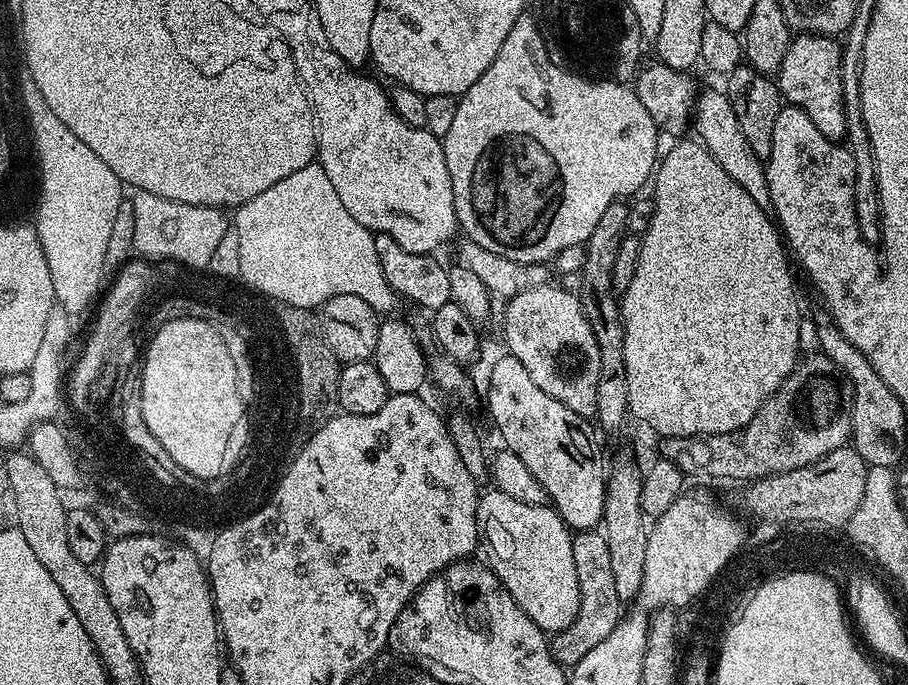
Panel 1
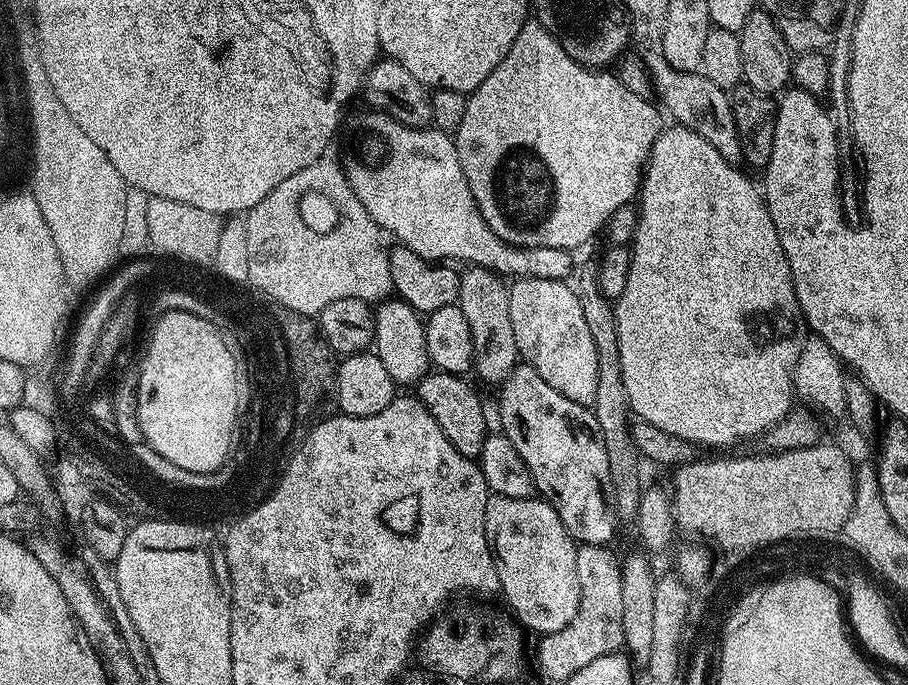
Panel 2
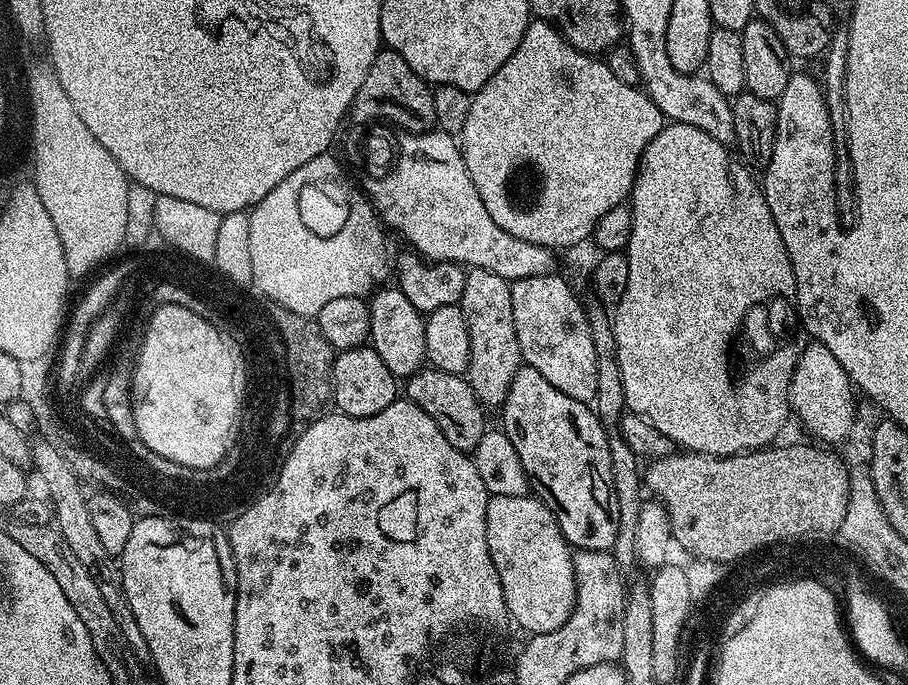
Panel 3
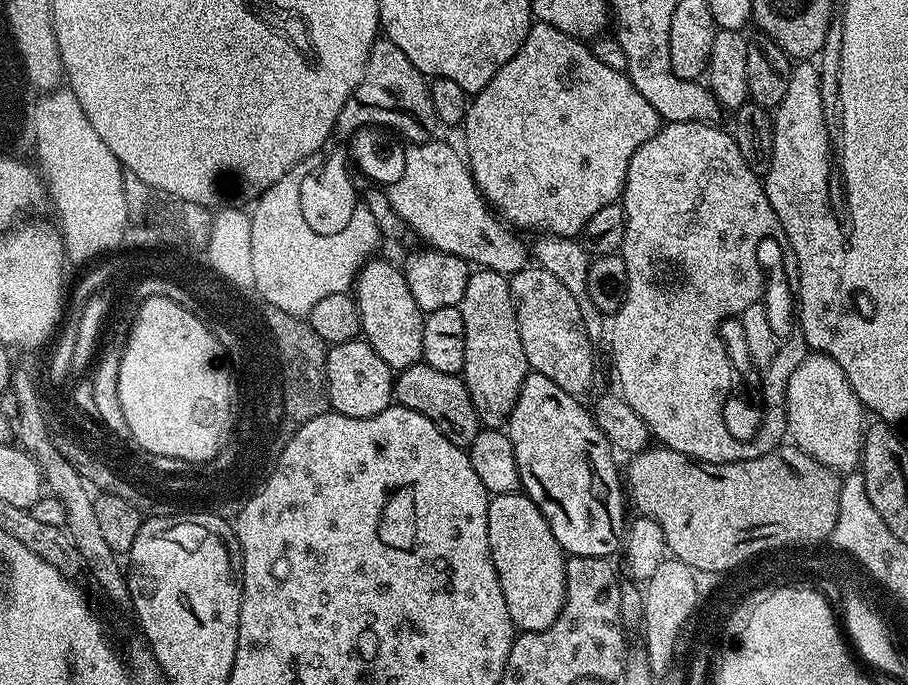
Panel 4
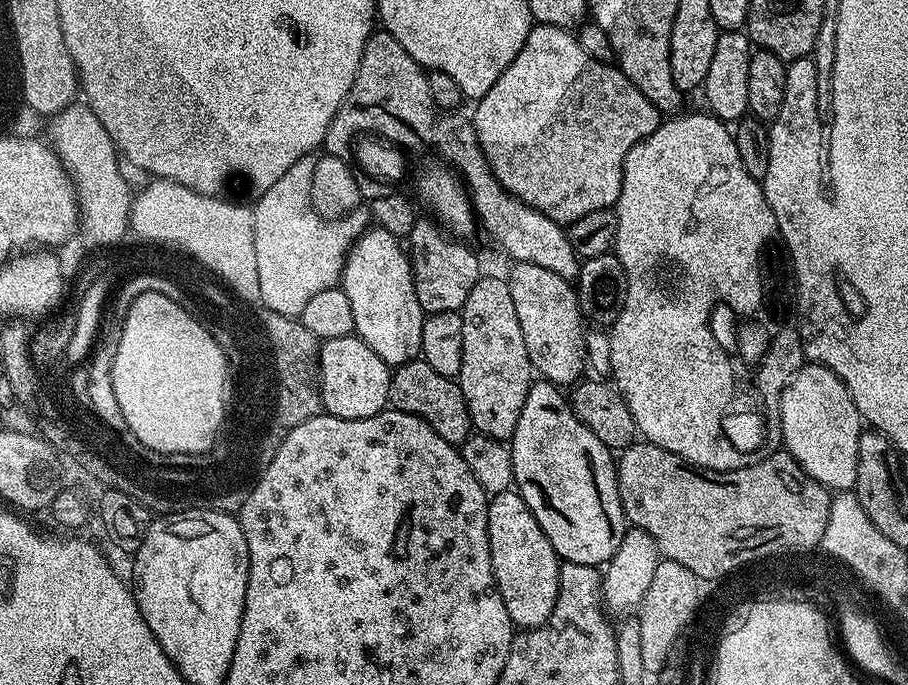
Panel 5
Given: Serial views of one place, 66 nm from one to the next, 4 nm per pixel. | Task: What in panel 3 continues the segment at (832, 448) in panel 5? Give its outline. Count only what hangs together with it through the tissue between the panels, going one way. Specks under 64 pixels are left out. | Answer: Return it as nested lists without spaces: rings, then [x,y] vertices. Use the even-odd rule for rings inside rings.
[[[809,341],[799,356],[799,362],[796,363],[795,372],[792,375],[791,390],[789,392],[789,403],[793,413],[798,414],[801,422],[807,430],[814,436],[819,443],[836,446],[832,444],[842,443],[850,434],[854,426],[854,400],[852,398],[854,386],[842,368],[841,363],[834,358],[826,346],[816,341]]]

